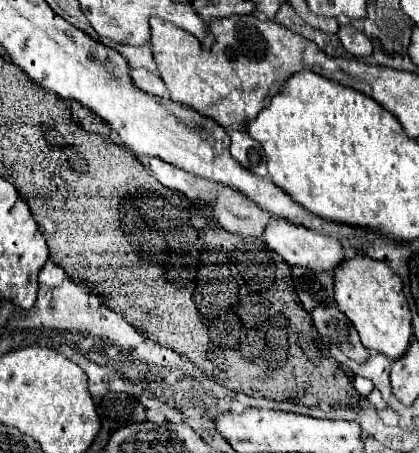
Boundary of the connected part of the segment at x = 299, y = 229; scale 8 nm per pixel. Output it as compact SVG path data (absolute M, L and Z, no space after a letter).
M272 219L270 225L264 229L264 241L268 243L270 249L274 249L286 263L290 265L300 265L300 267L308 267L312 271L332 271L344 257L344 249L342 243L336 237L324 237L318 235L302 225L294 225L286 219Z

